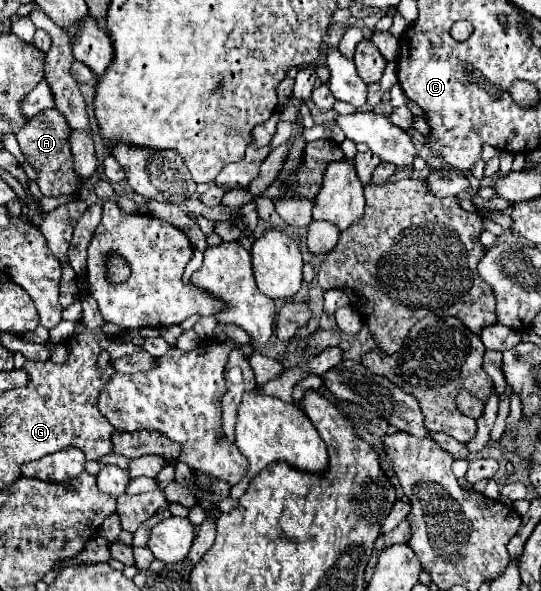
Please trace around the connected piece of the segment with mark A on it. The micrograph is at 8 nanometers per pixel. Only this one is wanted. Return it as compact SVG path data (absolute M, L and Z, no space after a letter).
M56 108L44 110L44 114L36 114L28 122L28 126L24 126L24 130L16 132L20 150L26 156L26 162L36 170L36 176L38 176L36 182L44 196L66 194L66 180L72 170L72 154L68 146L68 136L70 136L70 126Z

